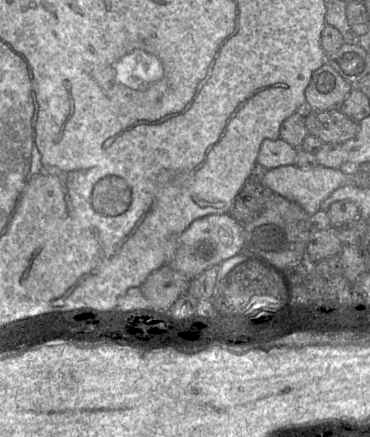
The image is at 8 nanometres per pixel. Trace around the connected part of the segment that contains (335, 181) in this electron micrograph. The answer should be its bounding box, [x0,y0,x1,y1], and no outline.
[262,165,346,216]

